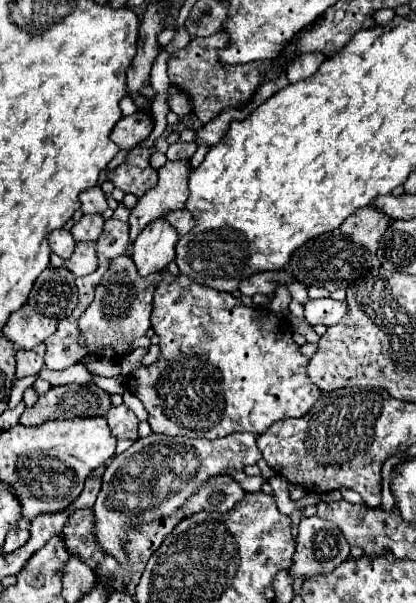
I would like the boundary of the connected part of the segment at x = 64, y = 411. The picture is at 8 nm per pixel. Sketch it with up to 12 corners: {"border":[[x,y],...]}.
{"border":[[97,385],[51,387],[23,411],[21,425],[105,415]]}

